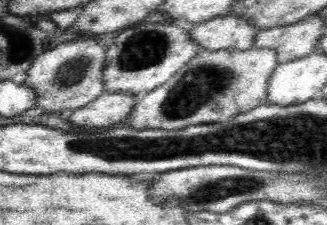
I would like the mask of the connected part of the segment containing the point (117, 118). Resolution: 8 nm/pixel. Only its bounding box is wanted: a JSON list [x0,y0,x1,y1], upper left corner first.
[68,92,139,127]

